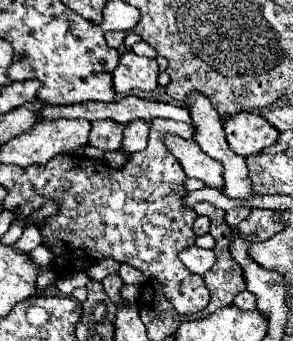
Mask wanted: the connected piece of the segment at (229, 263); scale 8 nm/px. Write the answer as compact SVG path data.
M200 202L194 206L196 214L206 214L212 220L210 234L216 240L214 254L216 254L216 264L212 270L204 274L206 288L210 290L210 304L200 310L200 314L194 314L194 318L210 316L218 308L226 308L234 302L236 294L246 290L246 280L244 272L240 270L240 264L228 254L228 244L230 244L230 228L226 226L224 220L224 210L214 208L208 202Z

